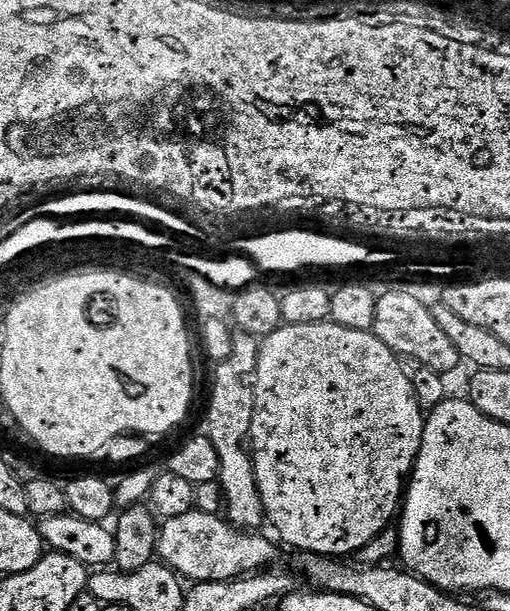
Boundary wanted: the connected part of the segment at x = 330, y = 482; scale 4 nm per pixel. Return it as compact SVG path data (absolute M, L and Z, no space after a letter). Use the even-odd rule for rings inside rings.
M328 319L321 323L300 325L285 323L280 329L273 331L273 335L262 338L255 376L255 414L251 424L249 452L255 465L255 478L263 512L269 525L271 521L272 527L279 532L278 540L284 546L287 544L295 549L303 549L299 551L307 555L343 559L348 556L346 553L358 554L370 541L380 537L400 512L411 470L415 468L415 460L421 447L424 420L425 410L417 403L417 395L413 395L413 387L409 379L405 379L405 371L401 371L400 358L389 347L385 347L385 343L381 343L374 332L353 331Z

